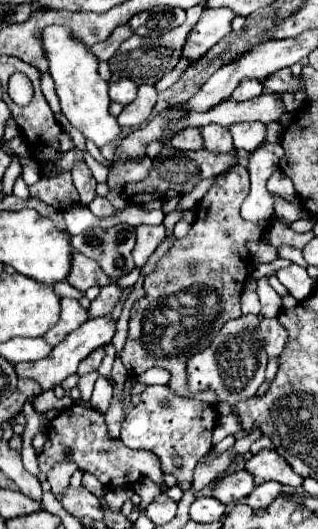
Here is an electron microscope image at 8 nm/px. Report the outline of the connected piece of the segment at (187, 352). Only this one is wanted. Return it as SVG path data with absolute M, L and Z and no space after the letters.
M237 165L227 175L219 175L211 189L205 193L205 197L199 201L199 207L195 209L195 223L187 237L177 239L171 251L159 261L155 273L147 275L143 287L145 295L137 299L131 307L131 321L129 321L129 337L127 345L121 351L121 361L129 371L145 373L149 367L161 367L171 373L171 381L167 383L171 391L179 397L189 397L189 391L185 389L185 365L187 359L195 353L205 349L211 339L221 331L221 327L229 319L237 319L241 315L239 307L239 295L245 287L247 275L249 275L249 241L260 241L263 237L263 227L255 225L251 221L245 221L239 215L239 207L243 199L249 193L249 173L247 167Z

